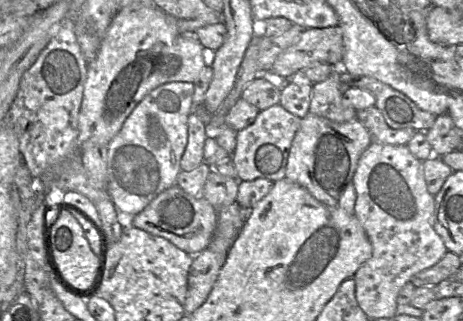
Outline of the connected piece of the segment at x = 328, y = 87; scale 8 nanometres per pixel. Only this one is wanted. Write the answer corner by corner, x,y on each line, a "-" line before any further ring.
340,67
333,71
322,82
312,85
309,112
337,123
357,120
356,110
342,104
345,87
340,81

